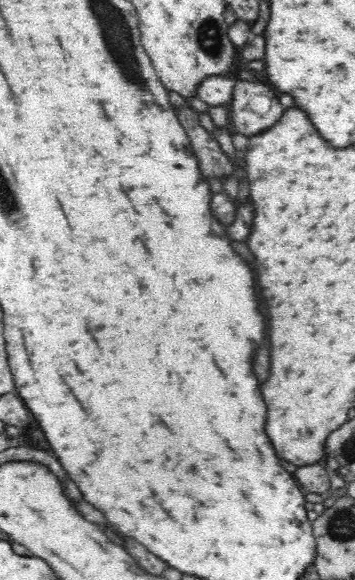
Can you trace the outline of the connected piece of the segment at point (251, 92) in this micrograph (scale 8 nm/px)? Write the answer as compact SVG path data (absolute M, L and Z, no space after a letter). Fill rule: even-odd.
M247 80L234 83L233 102L229 109L233 121L230 129L247 137L275 125L285 111L269 85Z

